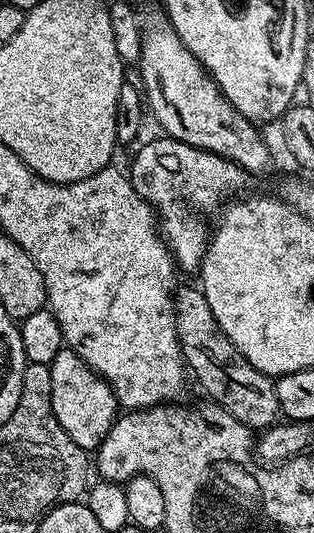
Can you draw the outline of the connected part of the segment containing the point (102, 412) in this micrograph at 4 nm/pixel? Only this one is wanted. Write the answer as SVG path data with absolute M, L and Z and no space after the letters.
M65 346L50 364L50 373L52 410L56 414L56 422L64 426L68 438L72 438L76 446L97 450L120 415L120 405L118 399L114 397L110 383L94 372L71 348Z

